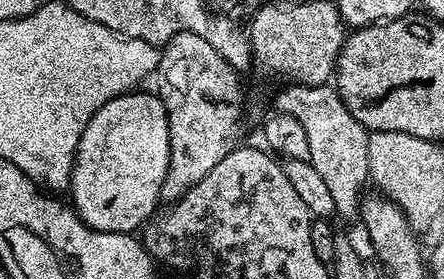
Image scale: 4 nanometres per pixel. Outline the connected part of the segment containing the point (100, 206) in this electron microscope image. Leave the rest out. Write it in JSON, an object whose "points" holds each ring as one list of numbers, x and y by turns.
{"points":[[142,93,121,94,108,100,88,120,80,136,68,195,82,223,93,230,134,234,159,209,170,155,168,116,157,93]]}

